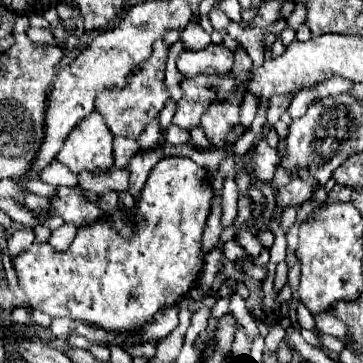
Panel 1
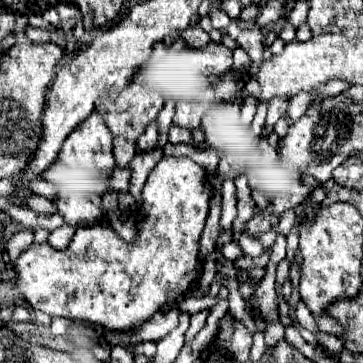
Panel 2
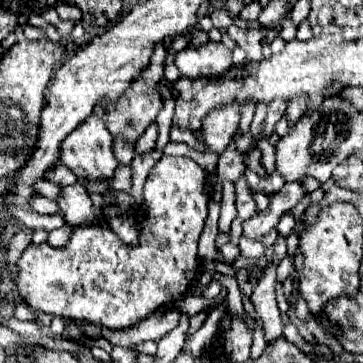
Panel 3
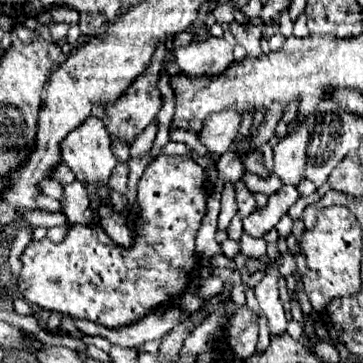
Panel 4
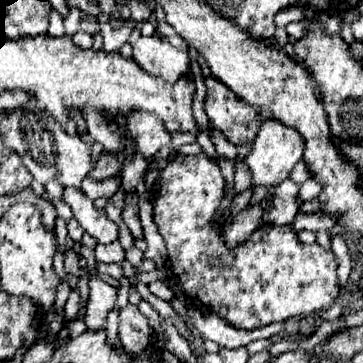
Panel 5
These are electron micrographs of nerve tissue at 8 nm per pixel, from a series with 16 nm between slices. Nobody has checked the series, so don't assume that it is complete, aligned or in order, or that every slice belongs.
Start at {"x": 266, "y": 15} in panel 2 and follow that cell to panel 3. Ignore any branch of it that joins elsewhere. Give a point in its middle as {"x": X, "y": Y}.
{"x": 278, "y": 8}

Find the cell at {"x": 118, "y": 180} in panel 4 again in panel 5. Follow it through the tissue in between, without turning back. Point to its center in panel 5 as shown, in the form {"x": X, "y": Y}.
{"x": 241, "y": 181}

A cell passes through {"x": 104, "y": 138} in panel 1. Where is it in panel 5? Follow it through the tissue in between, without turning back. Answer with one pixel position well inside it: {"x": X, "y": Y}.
{"x": 276, "y": 150}

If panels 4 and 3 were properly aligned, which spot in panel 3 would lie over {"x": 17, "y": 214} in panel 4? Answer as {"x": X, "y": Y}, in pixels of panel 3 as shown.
{"x": 14, "y": 217}

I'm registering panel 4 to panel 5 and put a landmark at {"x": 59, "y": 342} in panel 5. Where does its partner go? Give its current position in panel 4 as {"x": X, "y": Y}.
{"x": 306, "y": 341}

